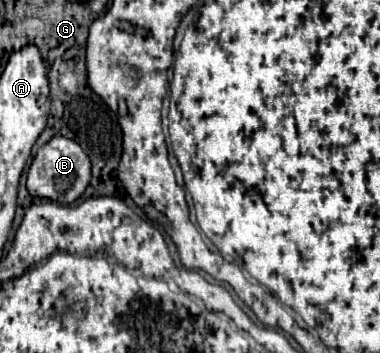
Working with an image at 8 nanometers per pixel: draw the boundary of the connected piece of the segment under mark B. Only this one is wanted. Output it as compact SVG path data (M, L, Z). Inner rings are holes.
M54 136L34 156L34 162L32 162L30 172L28 172L26 186L28 186L28 192L32 196L50 198L50 200L60 202L60 204L72 204L86 190L86 186L90 182L90 176L92 176L90 168L92 168L90 166L90 158L80 148L80 144L76 144L74 140L70 140L66 136Z

